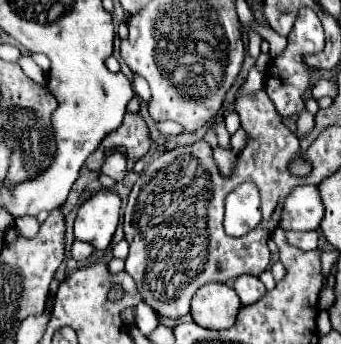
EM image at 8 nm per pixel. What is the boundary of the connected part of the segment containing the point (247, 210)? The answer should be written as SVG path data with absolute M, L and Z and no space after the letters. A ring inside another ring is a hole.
M240 184L226 196L224 230L230 236L244 236L262 222L260 196L254 184Z

